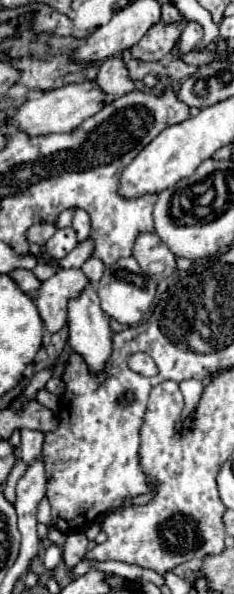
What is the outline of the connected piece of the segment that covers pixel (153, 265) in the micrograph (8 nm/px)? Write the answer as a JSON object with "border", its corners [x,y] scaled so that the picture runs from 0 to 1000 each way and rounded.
{"border":[[[667,391],[598,394],[573,407],[564,431],[607,448],[607,455],[667,468],[709,468],[752,458],[752,434],[709,421],[709,411],[675,401]]]}

